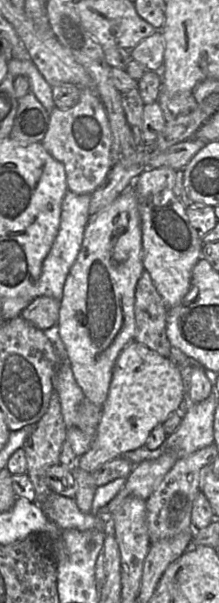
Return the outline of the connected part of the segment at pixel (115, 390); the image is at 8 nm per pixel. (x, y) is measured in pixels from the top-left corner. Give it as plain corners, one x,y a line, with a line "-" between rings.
131,341
116,359
107,399
91,448
78,458
78,467
93,472
100,465
145,446
153,430
186,401
183,369
171,358
163,357
137,341

